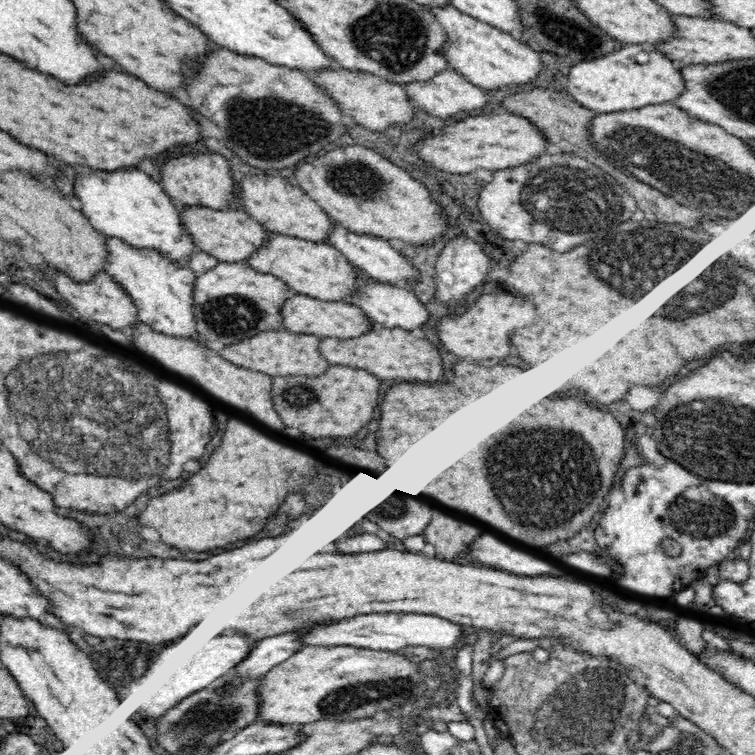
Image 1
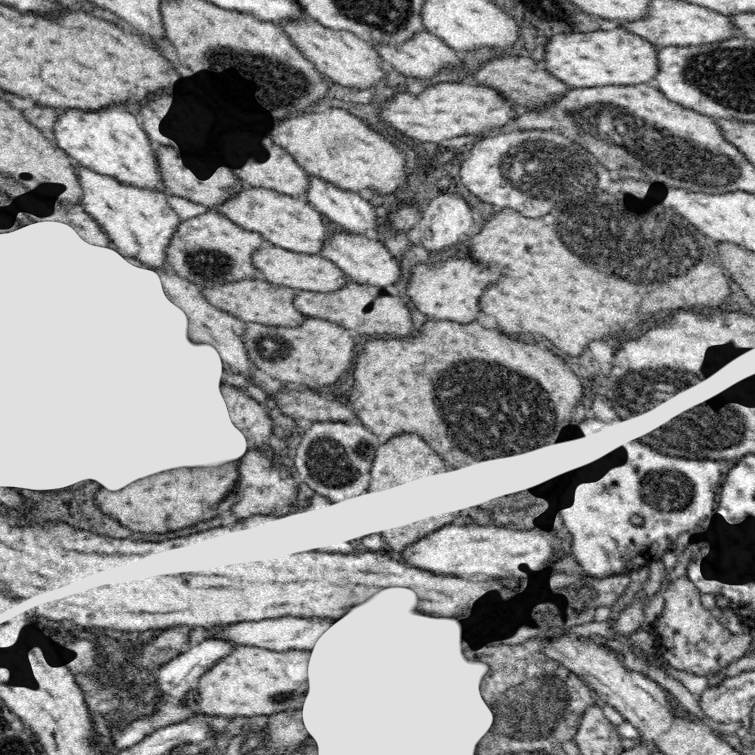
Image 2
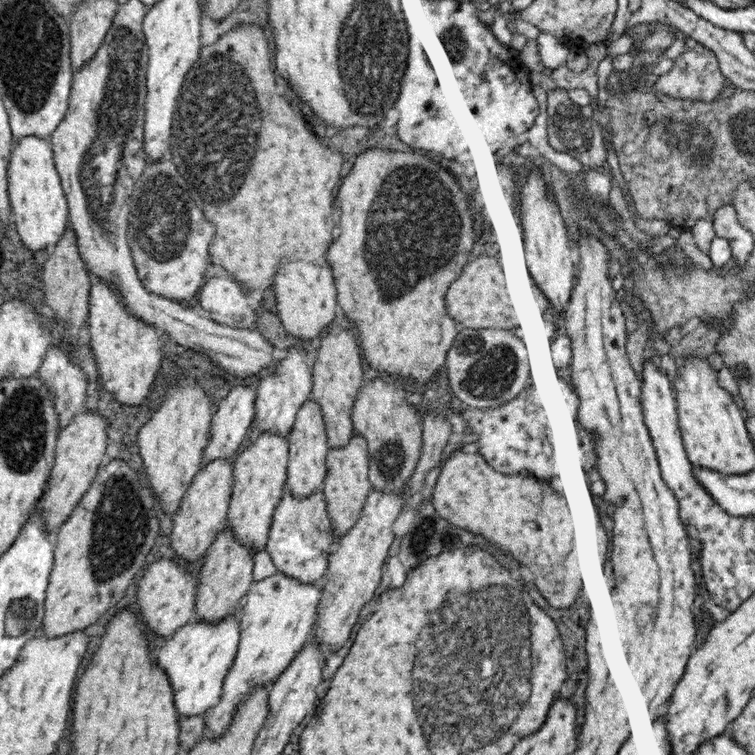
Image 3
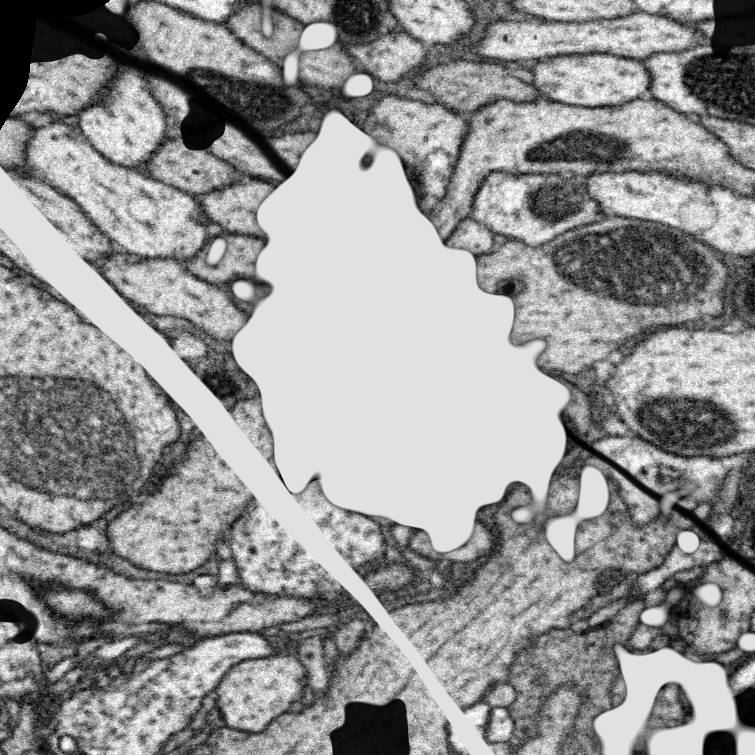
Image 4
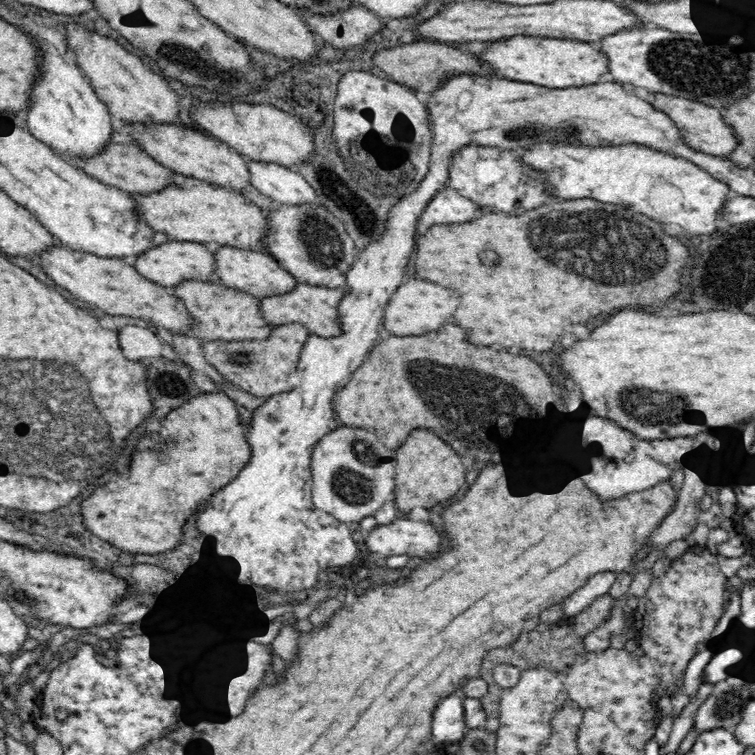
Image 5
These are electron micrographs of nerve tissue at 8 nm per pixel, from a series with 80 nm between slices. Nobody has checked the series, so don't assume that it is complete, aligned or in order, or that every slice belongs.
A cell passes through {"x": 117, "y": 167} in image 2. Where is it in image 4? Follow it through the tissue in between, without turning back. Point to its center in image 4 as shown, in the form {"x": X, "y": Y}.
{"x": 128, "y": 128}

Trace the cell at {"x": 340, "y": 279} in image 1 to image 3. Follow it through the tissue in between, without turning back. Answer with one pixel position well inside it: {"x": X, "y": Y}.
{"x": 260, "y": 473}

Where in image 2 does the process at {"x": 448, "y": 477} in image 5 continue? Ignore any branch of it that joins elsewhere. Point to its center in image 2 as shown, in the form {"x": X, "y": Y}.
{"x": 405, "y": 467}

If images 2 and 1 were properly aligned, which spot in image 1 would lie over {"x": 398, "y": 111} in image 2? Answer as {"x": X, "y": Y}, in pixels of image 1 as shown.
{"x": 410, "y": 144}

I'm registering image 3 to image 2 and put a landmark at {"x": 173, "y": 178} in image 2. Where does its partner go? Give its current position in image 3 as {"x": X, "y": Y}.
{"x": 235, "y": 581}

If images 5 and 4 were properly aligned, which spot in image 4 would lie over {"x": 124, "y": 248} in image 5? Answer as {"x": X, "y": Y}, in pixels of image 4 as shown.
{"x": 169, "y": 242}

